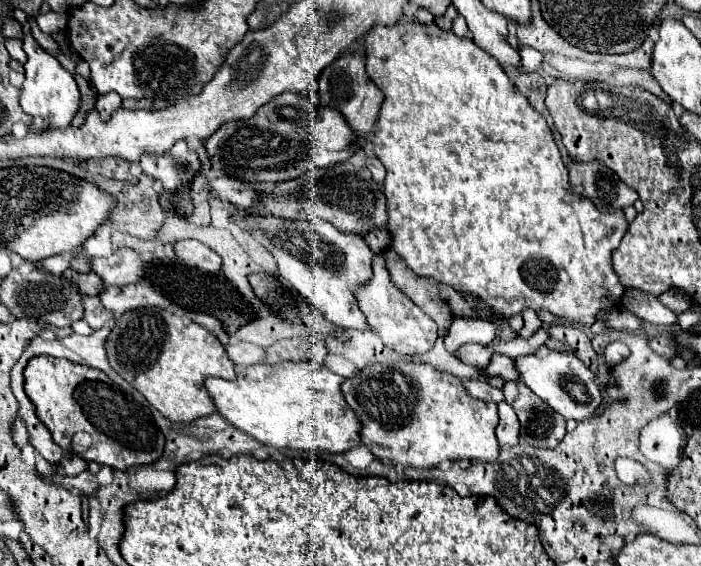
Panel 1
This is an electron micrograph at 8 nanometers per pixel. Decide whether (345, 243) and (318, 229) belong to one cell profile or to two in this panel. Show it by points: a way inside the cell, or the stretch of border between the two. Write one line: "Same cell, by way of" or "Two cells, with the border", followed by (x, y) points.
Same cell, by way of (332, 237)

